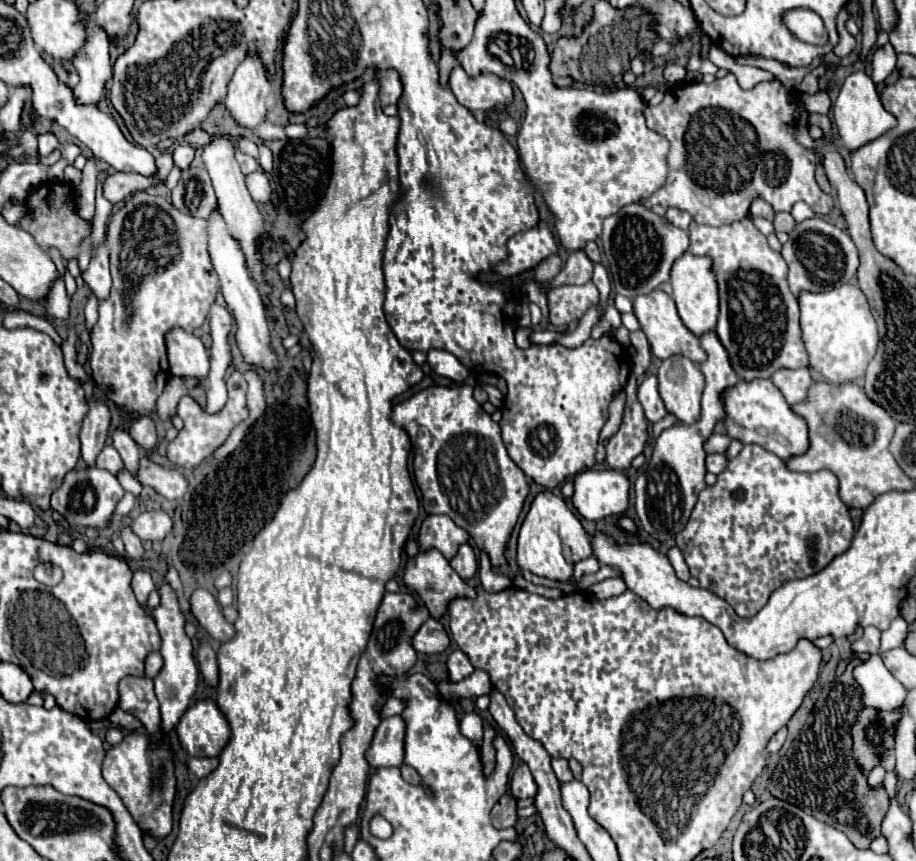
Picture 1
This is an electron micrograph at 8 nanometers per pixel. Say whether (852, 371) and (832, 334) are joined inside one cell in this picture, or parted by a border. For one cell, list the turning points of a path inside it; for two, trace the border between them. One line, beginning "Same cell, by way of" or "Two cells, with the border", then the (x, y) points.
Same cell, by way of (846, 350)

